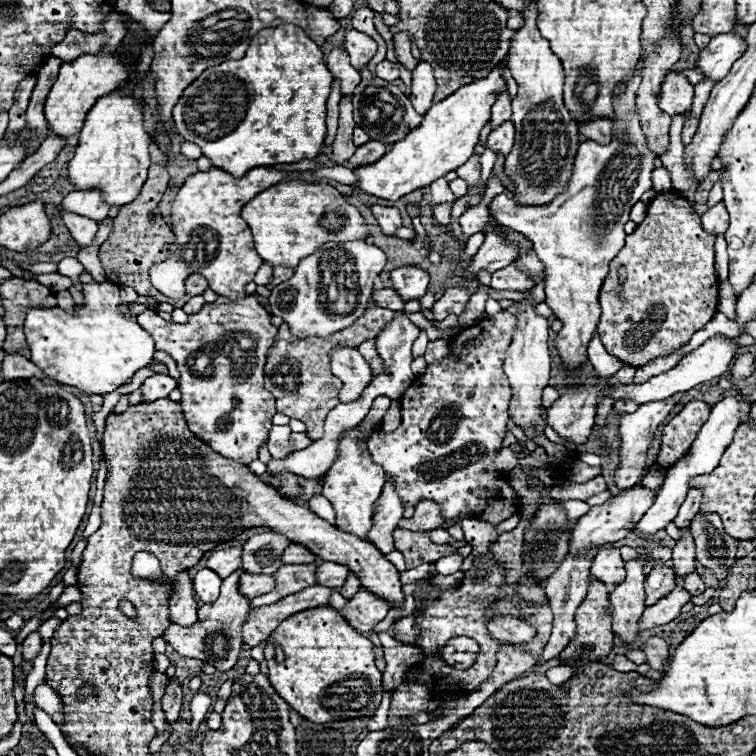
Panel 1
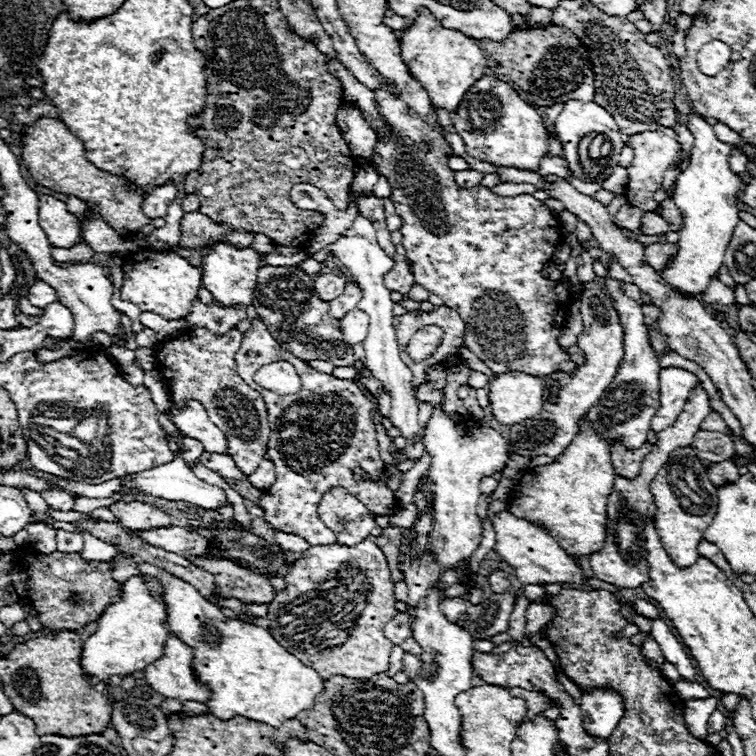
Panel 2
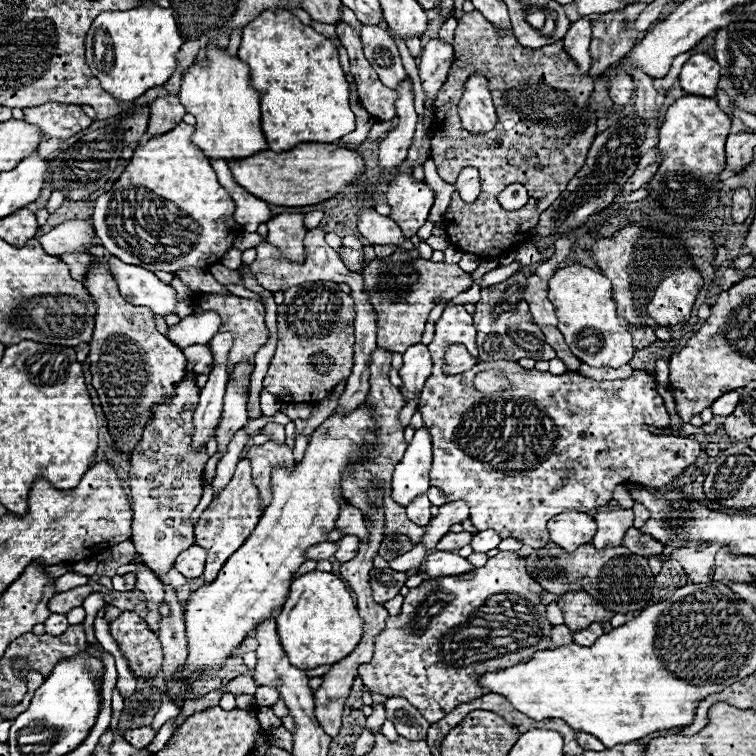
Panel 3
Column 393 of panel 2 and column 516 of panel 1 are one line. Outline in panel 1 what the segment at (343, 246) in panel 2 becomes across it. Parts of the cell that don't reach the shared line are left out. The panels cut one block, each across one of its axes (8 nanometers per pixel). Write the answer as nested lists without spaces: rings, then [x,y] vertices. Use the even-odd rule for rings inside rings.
[[[523,300],[514,304],[519,307],[520,313],[516,315],[518,322],[504,360],[504,372],[514,390],[514,396],[510,400],[510,416],[514,424],[522,426],[522,432],[526,434],[526,438],[534,438],[544,432],[544,422],[540,418],[538,406],[540,406],[542,390],[548,386],[548,376],[550,376],[550,352],[548,352],[550,324],[544,316],[536,314],[534,300]]]

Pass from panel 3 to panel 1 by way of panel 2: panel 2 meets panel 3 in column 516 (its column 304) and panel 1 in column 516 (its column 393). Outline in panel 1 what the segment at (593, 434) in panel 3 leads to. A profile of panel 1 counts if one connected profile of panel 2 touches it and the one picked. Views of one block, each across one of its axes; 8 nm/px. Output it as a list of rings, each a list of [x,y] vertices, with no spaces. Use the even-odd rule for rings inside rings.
[[[502,310],[496,316],[484,316],[476,326],[464,328],[450,340],[452,352],[440,364],[428,366],[426,372],[420,374],[404,392],[404,400],[400,400],[402,424],[390,434],[376,432],[368,440],[372,460],[384,468],[386,480],[396,486],[404,506],[418,504],[418,500],[426,498],[440,506],[444,520],[474,518],[490,524],[500,524],[520,512],[522,496],[518,496],[518,492],[512,488],[510,478],[498,474],[494,468],[494,458],[498,456],[506,436],[508,404],[512,398],[512,386],[506,380],[502,364],[514,326],[514,314]]]

